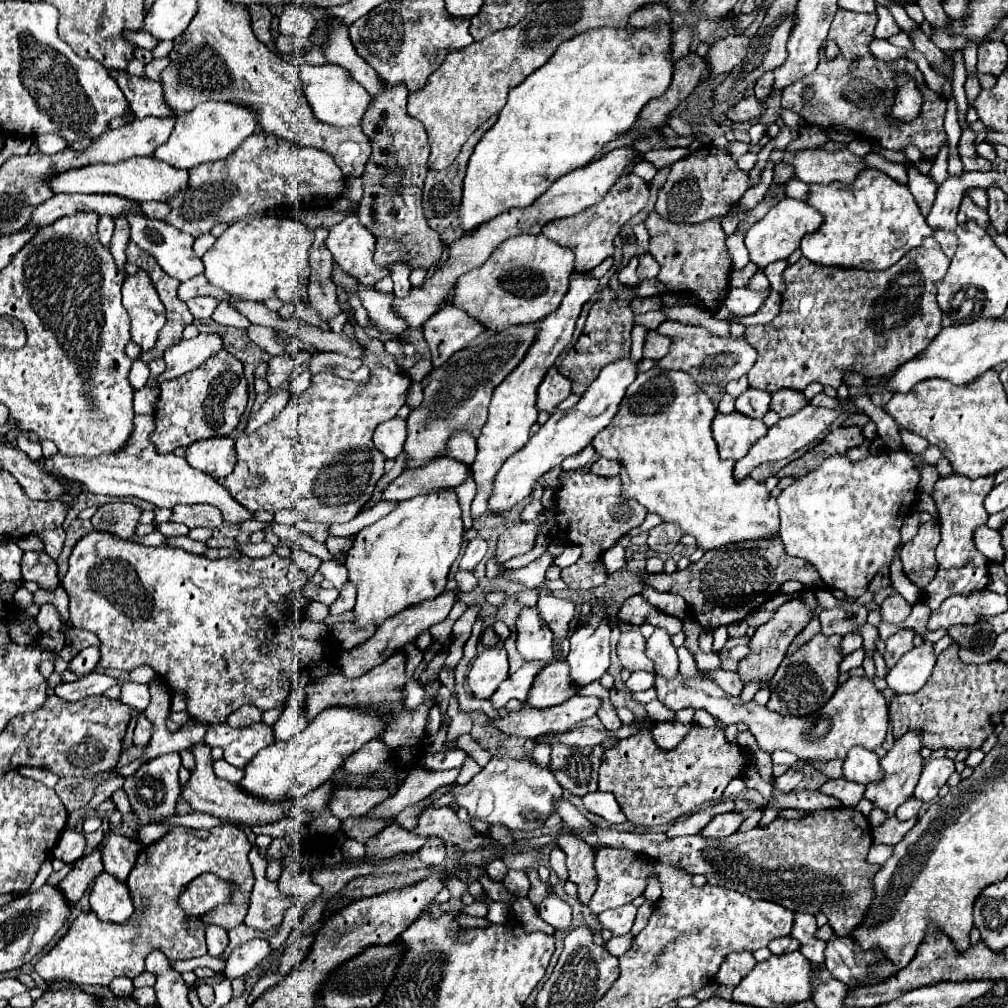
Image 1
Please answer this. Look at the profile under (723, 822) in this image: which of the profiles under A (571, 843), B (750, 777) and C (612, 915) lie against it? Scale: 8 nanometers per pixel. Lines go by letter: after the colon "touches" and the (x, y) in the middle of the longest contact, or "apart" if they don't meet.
A: apart
B: apart
C: apart

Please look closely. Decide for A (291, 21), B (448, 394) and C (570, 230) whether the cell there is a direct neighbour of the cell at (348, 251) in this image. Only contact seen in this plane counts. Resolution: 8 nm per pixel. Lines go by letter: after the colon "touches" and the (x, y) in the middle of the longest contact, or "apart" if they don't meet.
A: apart
B: apart
C: apart

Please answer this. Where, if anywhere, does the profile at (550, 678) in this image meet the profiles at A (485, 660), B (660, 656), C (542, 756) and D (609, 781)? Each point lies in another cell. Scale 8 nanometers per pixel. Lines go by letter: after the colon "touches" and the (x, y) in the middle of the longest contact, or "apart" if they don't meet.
A: apart
B: apart
C: apart
D: apart

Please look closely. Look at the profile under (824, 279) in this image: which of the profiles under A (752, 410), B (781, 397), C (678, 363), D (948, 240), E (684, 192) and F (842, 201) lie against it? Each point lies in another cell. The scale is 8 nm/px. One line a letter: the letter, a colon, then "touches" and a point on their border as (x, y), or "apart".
A: touches (761, 389)
B: touches (788, 388)
C: touches (754, 349)
D: touches (939, 247)
E: apart
F: touches (862, 268)

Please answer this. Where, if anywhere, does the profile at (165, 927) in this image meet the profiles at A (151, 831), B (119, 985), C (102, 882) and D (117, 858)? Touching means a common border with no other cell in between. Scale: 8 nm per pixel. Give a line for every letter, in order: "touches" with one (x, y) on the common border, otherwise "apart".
A: touches (158, 840)
B: touches (120, 976)
C: touches (127, 919)
D: touches (134, 865)

